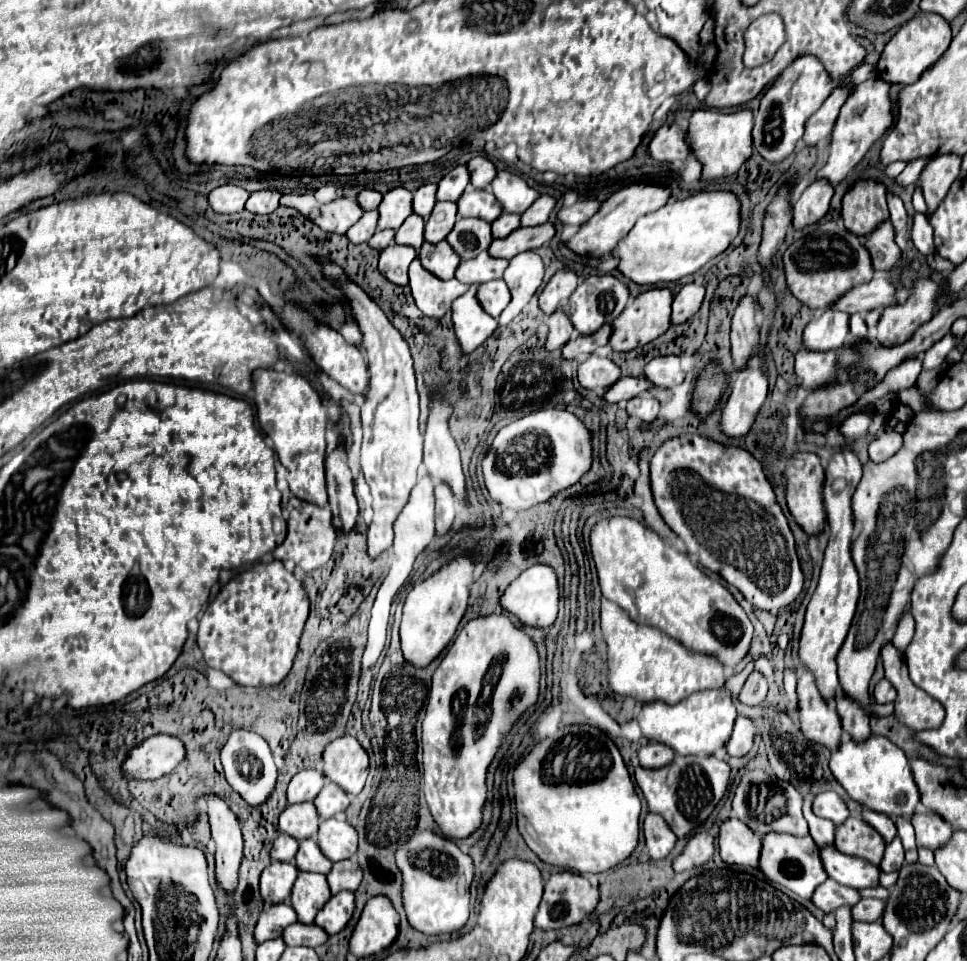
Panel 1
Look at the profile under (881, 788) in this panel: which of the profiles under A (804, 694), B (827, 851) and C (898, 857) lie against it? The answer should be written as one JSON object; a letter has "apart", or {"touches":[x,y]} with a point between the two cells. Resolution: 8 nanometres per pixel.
{"A":{"touches":[838,744]},"B":"apart","C":"apart"}

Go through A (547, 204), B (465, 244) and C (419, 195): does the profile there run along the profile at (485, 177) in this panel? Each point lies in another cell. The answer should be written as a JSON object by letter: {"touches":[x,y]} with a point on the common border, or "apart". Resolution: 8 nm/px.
{"A":"apart","B":"apart","C":"apart"}

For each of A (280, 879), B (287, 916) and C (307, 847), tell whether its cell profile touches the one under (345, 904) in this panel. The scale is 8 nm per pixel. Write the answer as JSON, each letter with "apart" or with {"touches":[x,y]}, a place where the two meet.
{"A":"apart","B":"apart","C":"apart"}

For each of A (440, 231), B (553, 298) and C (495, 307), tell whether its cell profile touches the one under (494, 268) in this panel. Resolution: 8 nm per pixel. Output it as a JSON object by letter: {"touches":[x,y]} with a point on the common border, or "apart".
{"A":"apart","B":"apart","C":{"touches":[490,280]}}

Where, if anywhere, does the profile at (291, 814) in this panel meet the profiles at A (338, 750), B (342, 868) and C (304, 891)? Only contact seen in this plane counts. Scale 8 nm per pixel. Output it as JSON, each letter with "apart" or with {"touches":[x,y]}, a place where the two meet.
{"A":"apart","B":"apart","C":"apart"}

